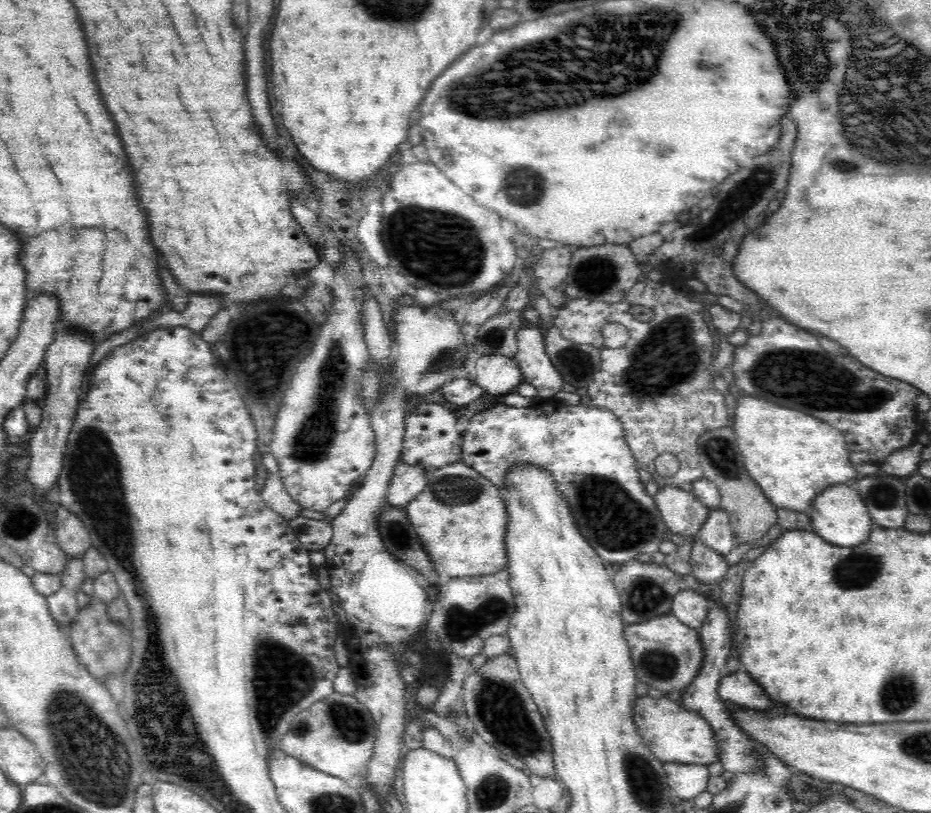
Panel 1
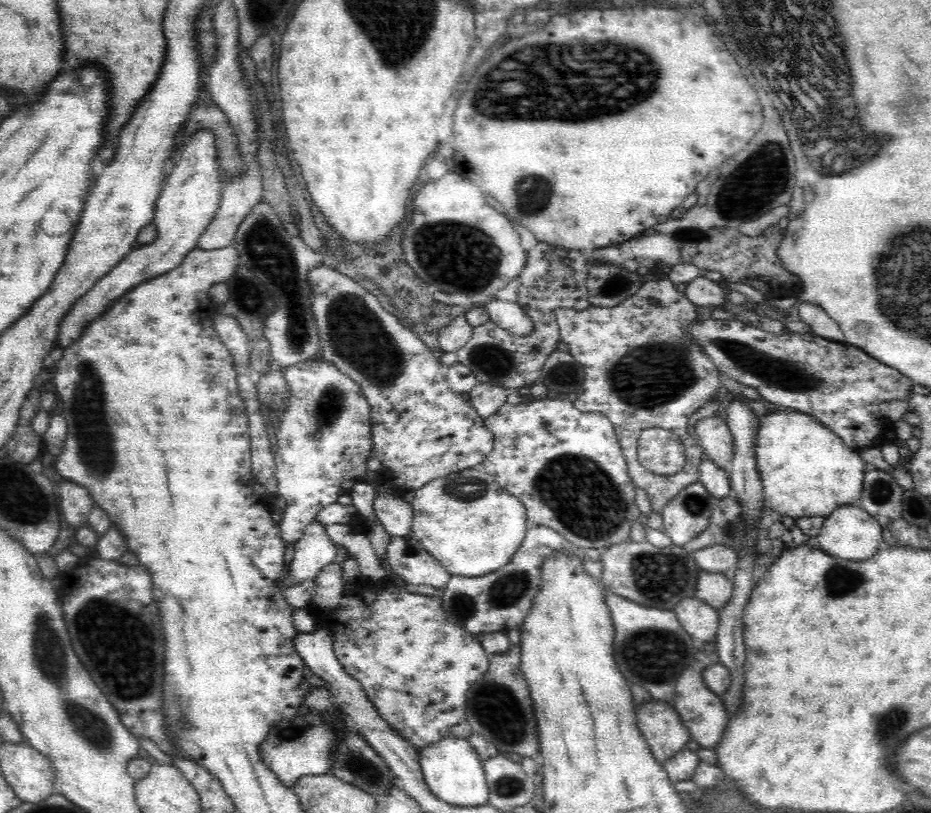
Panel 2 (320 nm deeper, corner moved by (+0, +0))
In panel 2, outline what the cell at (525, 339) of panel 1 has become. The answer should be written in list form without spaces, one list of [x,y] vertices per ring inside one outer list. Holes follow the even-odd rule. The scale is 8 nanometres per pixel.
[[[493,299],[482,306],[489,320],[516,336],[526,336],[533,331],[532,319],[518,303]]]

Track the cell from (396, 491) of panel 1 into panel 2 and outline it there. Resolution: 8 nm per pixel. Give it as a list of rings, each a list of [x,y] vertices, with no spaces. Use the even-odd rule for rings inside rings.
[[[398,493],[397,496],[377,494],[373,501],[373,509],[391,537],[411,536],[413,505],[404,500],[402,493]]]

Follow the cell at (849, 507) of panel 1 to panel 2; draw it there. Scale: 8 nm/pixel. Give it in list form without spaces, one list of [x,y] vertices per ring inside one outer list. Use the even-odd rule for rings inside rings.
[[[842,504],[824,518],[816,546],[836,558],[868,559],[879,550],[882,529],[883,526],[858,504]]]

